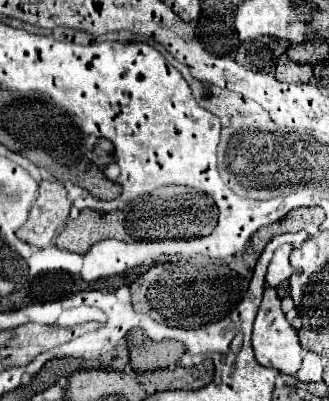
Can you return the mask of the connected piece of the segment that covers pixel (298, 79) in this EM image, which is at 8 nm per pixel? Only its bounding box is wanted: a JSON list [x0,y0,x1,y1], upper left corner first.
[275,55,313,83]

